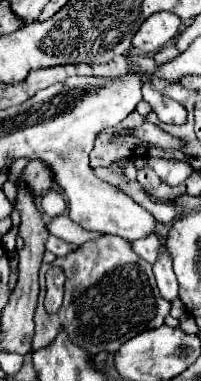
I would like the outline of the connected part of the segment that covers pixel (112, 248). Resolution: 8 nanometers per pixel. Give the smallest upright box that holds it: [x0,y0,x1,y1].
[32,235,170,355]

